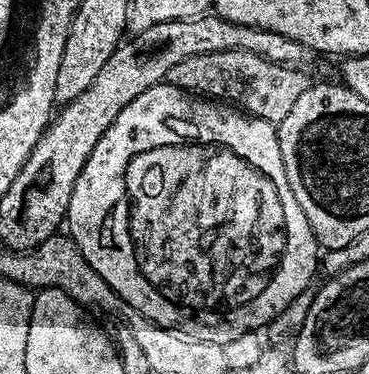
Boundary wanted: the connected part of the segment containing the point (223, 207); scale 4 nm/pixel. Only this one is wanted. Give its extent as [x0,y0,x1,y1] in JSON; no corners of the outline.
[66,81,318,344]

